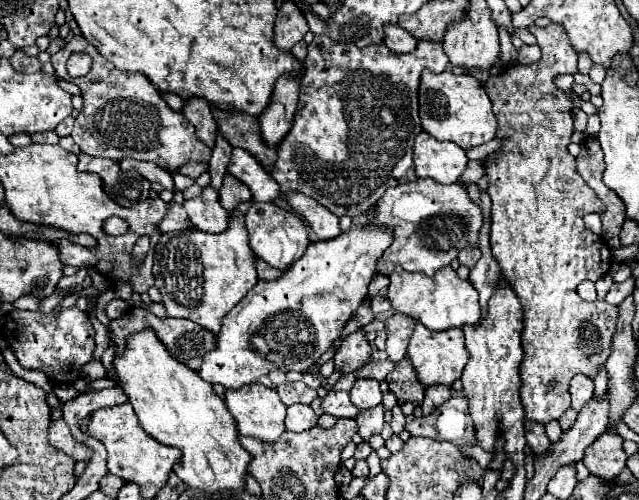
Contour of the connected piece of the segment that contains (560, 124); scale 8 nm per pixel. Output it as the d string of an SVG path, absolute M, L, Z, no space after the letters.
M535 24L529 26L531 32L537 36L537 44L541 48L541 60L531 64L531 66L521 66L517 64L515 68L507 68L503 72L503 76L491 76L485 84L485 90L487 90L487 96L491 98L493 102L493 112L499 120L499 130L497 130L497 136L499 138L507 138L509 142L505 142L501 146L501 150L497 150L495 154L489 156L487 164L485 164L485 174L489 176L489 188L487 188L487 194L491 196L491 202L493 202L493 208L491 208L491 254L493 258L497 260L497 264L501 266L501 278L515 290L517 298L519 298L519 304L523 308L523 332L521 332L521 346L523 346L523 362L521 362L521 404L523 404L523 410L525 410L525 420L533 420L533 422L541 422L541 424L549 424L551 420L559 420L561 414L571 406L571 394L569 394L569 382L573 376L577 374L583 374L583 376L589 376L589 378L595 378L597 372L599 372L599 366L605 364L605 360L609 358L609 352L611 352L611 340L613 340L613 332L615 332L615 324L617 324L617 316L619 316L619 306L613 306L605 300L595 300L595 302L583 302L579 296L577 296L577 284L583 282L583 280L599 280L599 276L603 276L605 272L609 272L611 268L611 250L609 246L603 242L603 238L591 230L585 228L583 224L583 216L589 214L589 212L601 212L603 210L603 204L599 202L597 194L593 190L589 190L589 186L583 182L583 178L579 176L577 168L575 168L575 158L569 154L567 150L567 144L571 142L571 134L573 134L573 116L571 116L571 110L573 110L573 104L571 100L567 98L565 92L561 92L555 84L553 84L553 78L557 74L575 74L577 72L577 52L573 50L573 46L569 44L569 38L565 34L565 30L559 26L559 24L549 24L545 28L537 28Z

